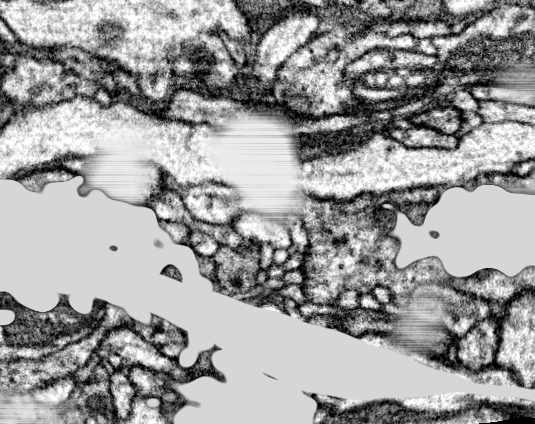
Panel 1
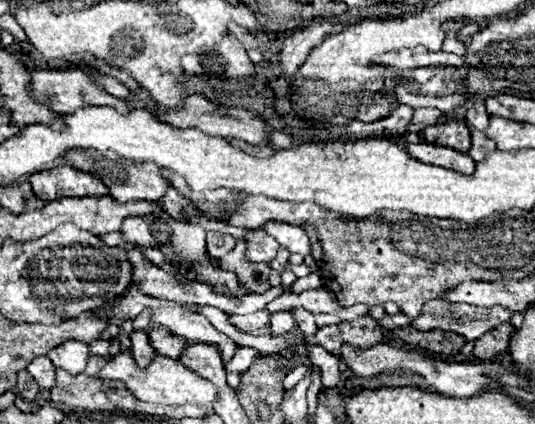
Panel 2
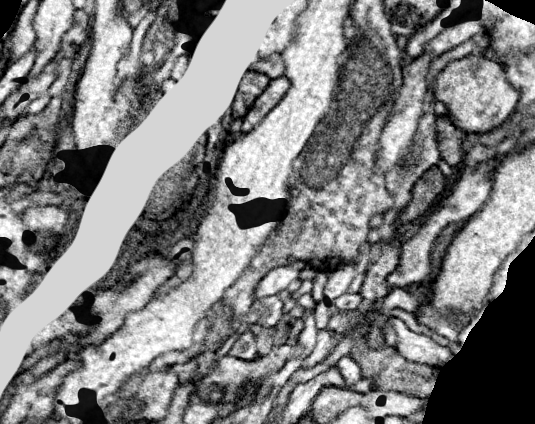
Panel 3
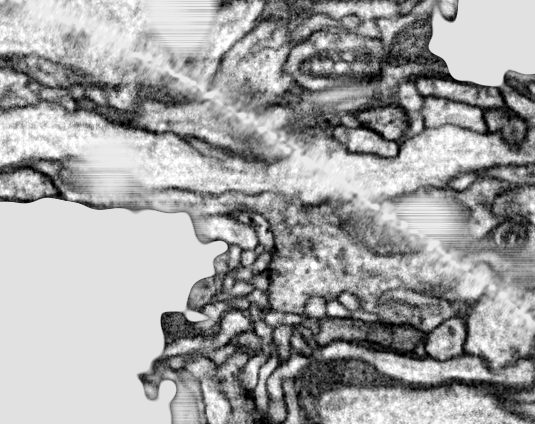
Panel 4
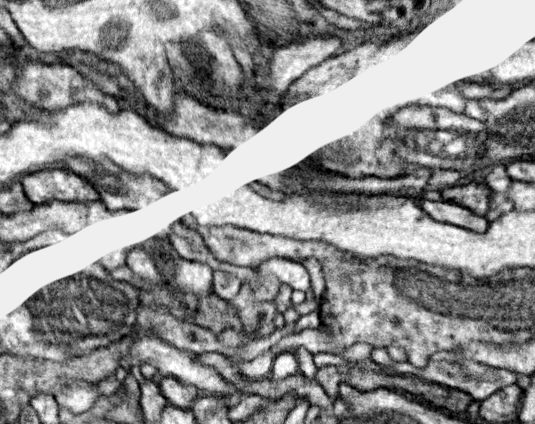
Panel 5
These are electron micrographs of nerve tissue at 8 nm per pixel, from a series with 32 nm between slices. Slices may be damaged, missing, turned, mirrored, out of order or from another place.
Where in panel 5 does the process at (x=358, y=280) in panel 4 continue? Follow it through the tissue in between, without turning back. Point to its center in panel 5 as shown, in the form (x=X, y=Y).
(x=390, y=299)

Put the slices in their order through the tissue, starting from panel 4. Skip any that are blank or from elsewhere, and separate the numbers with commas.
4, 1, 5, 2, 3

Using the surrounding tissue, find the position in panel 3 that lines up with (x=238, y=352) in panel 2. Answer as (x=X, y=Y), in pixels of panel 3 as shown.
(x=340, y=370)

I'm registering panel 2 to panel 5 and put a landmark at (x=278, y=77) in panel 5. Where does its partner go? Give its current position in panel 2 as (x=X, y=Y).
(x=285, y=67)

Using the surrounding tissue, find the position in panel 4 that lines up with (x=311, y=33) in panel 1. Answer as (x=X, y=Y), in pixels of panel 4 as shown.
(x=256, y=18)

